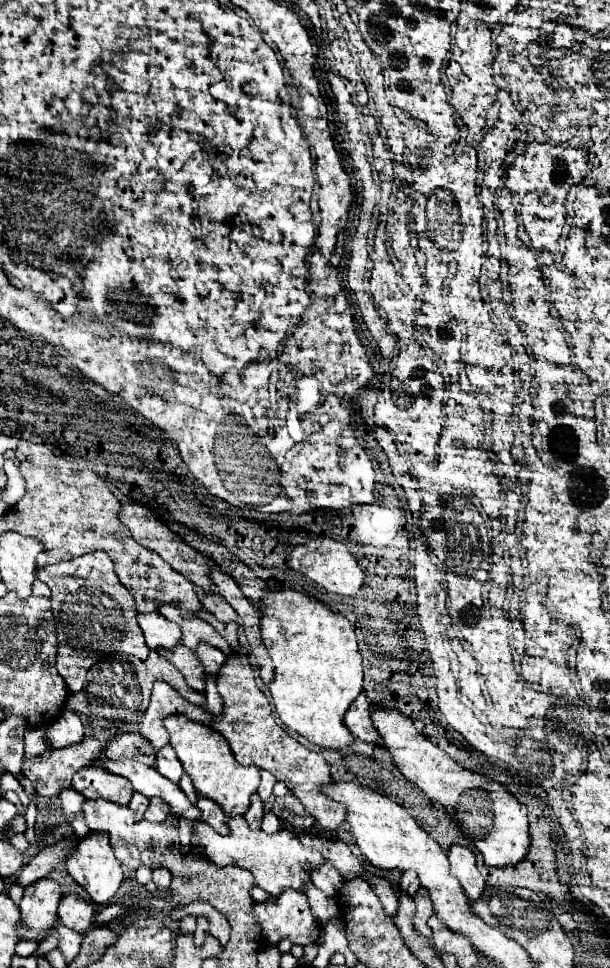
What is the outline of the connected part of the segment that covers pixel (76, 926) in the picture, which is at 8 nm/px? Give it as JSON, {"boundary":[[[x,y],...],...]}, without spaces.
{"boundary":[[[66,894],[58,908],[58,920],[76,932],[86,932],[92,928],[94,912],[94,906],[80,894]]]}

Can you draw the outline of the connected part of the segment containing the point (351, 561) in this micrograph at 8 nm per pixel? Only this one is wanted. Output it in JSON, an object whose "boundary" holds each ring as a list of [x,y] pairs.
{"boundary":[[[314,538],[306,546],[296,546],[294,552],[288,558],[288,564],[302,574],[306,574],[312,582],[316,582],[320,588],[334,592],[338,596],[350,596],[360,590],[364,584],[364,570],[360,568],[358,560],[348,552],[346,542],[336,542],[330,538]]]}

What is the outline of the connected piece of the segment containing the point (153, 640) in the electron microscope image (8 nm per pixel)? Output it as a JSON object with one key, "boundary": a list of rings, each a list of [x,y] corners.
{"boundary":[[[148,612],[148,614],[138,614],[138,624],[144,632],[144,638],[146,638],[146,644],[150,650],[156,650],[156,648],[164,648],[164,650],[170,650],[172,646],[180,644],[180,628],[162,618],[158,612]]]}

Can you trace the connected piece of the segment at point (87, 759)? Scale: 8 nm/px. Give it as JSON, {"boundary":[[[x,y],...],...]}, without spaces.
{"boundary":[[[86,738],[80,744],[72,744],[60,750],[46,750],[40,756],[23,758],[21,771],[32,783],[36,792],[44,798],[52,798],[64,788],[70,788],[72,776],[82,768],[96,762],[104,742]]]}

